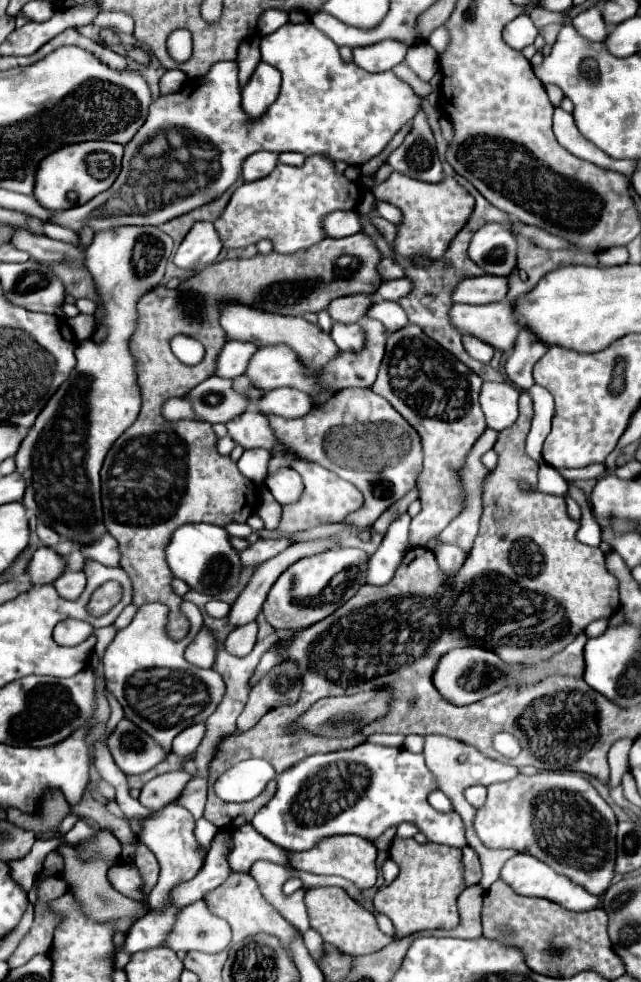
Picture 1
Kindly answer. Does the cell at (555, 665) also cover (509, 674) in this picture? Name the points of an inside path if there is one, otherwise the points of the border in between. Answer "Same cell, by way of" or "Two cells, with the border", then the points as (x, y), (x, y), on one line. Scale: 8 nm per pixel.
Same cell, by way of (532, 674)

